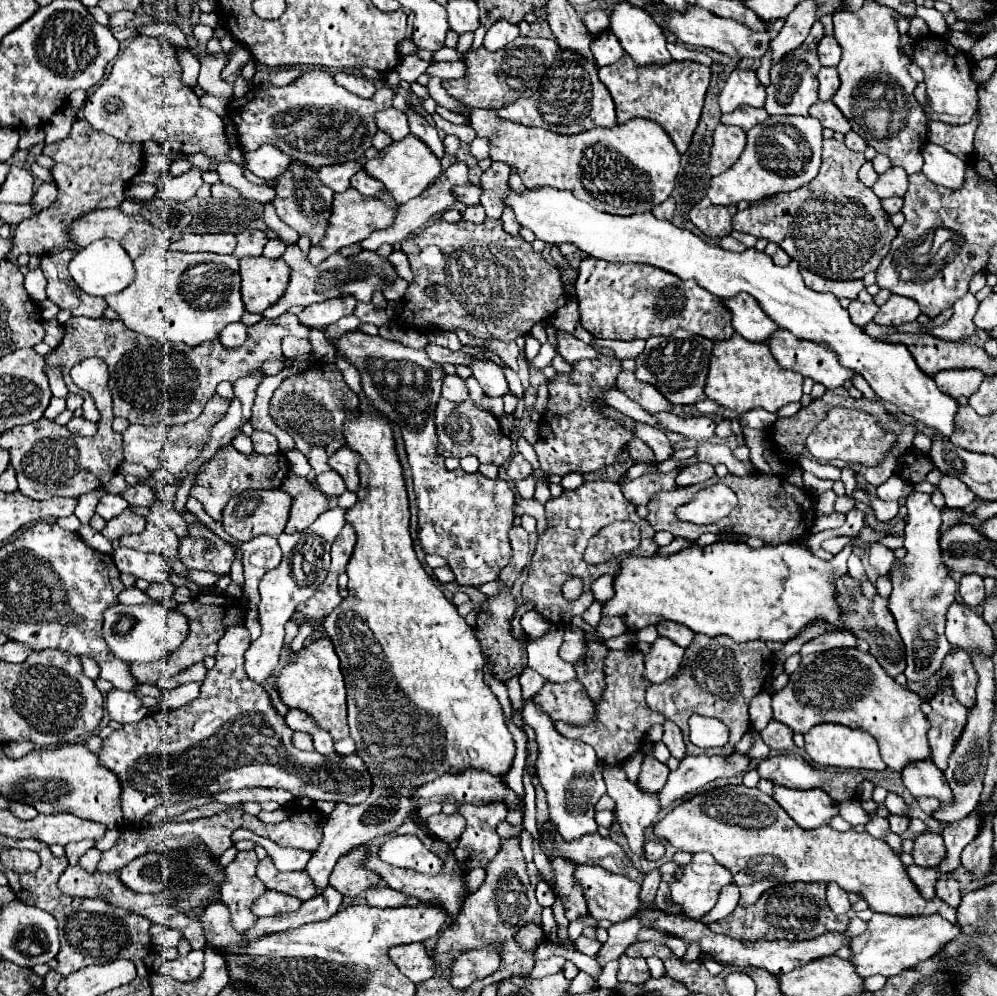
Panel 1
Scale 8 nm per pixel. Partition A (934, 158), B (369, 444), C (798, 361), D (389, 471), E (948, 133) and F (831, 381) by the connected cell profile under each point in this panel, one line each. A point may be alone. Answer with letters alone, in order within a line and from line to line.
A
B D
C F
E

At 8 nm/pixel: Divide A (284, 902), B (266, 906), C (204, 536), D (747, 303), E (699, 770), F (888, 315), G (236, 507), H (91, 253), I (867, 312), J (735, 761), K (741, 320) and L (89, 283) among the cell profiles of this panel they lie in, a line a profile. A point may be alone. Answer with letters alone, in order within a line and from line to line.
A B
C
D K
E J
F
G
H L
I

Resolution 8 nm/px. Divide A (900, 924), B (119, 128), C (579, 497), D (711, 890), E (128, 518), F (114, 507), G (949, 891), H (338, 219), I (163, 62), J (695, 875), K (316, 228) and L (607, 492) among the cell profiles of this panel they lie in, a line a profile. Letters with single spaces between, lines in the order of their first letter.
A
B I
C L
D J
E
F
G
H
K

